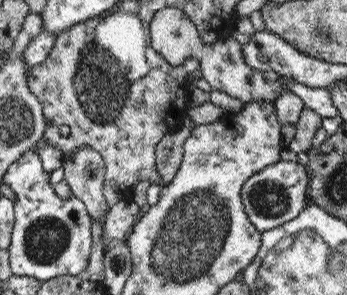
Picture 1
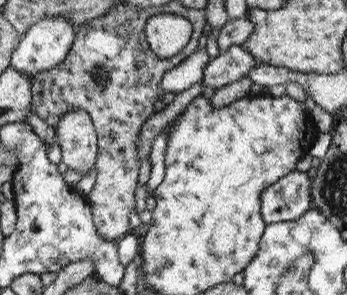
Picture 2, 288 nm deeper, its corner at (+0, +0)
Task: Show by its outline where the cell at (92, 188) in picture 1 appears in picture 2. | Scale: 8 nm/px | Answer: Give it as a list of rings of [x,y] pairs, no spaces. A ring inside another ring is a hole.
[[[85,110],[67,112],[61,116],[55,128],[55,144],[61,148],[61,162],[67,170],[79,174],[91,174],[97,164],[97,132]]]

